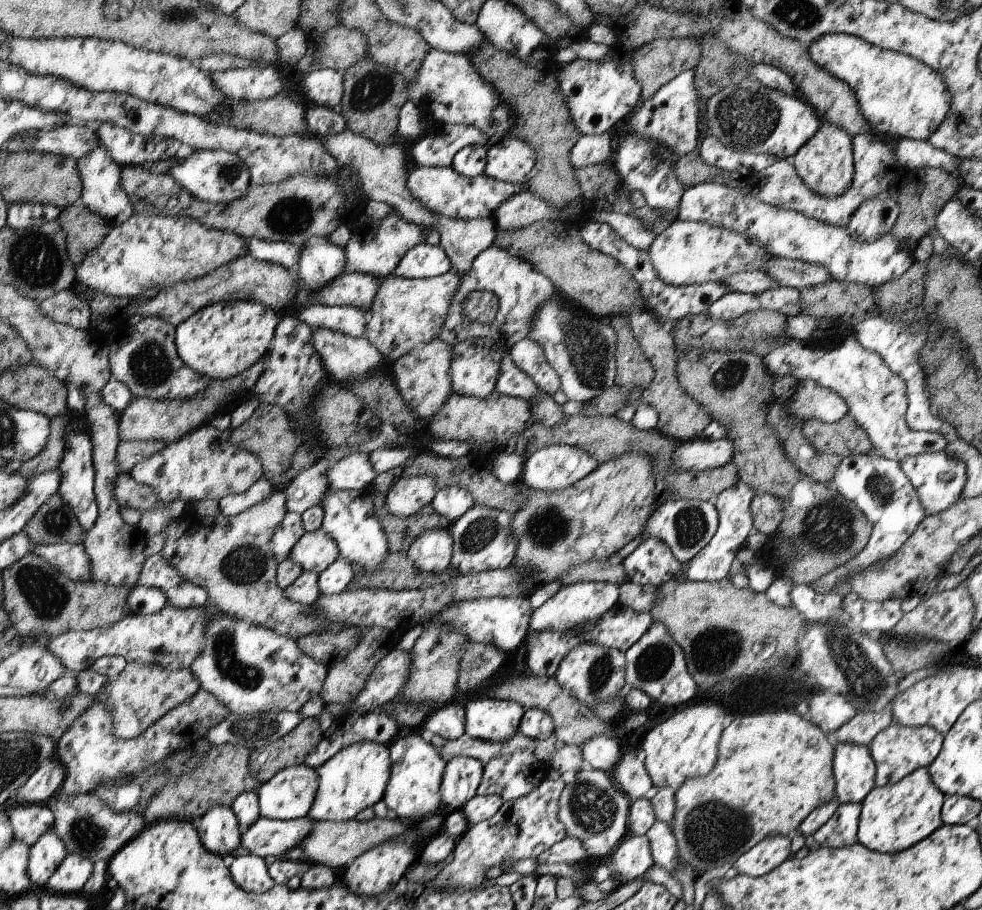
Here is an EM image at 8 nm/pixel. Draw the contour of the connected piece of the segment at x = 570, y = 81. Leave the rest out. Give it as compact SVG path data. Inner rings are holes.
M617 42L609 47L610 57L602 58L602 62L576 58L569 64L565 62L558 72L558 82L563 90L564 102L570 110L570 118L582 135L610 133L642 102L640 82L634 78L636 48L627 42Z

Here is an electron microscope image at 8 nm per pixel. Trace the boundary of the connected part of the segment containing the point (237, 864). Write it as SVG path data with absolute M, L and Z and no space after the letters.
M258 855L230 859L229 869L234 882L242 887L242 890L264 894L277 885L273 877L268 876L269 868L266 868L266 862Z

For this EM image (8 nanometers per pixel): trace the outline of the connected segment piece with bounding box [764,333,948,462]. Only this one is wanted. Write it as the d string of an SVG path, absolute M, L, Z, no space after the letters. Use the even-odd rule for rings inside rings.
M853 333L840 339L831 351L825 349L823 343L815 347L806 345L803 340L791 339L788 344L772 350L764 357L766 370L774 378L792 376L798 382L812 380L818 386L830 388L840 398L844 398L849 408L848 415L854 417L869 436L873 453L881 457L902 462L910 456L944 451L948 441L942 433L908 428L906 382L884 364L879 354L868 352Z

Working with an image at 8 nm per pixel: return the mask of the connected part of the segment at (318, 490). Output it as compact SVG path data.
M326 456L322 460L317 460L310 468L302 470L288 485L284 491L287 512L302 514L309 508L322 504L329 486L326 462Z

